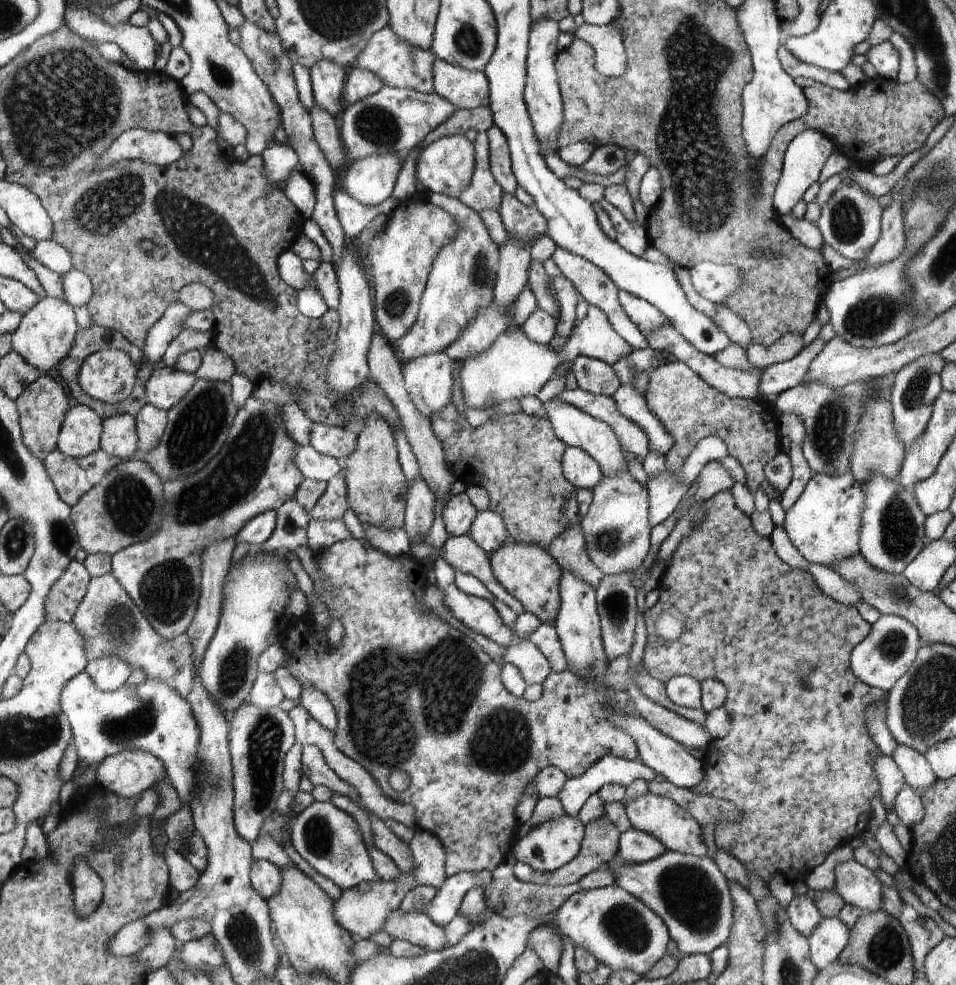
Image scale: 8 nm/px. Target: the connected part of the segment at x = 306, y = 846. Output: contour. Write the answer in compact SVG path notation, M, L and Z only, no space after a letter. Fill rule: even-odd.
M314 801L293 817L290 836L294 850L324 878L348 890L361 882L380 882L364 845L358 822L332 802Z

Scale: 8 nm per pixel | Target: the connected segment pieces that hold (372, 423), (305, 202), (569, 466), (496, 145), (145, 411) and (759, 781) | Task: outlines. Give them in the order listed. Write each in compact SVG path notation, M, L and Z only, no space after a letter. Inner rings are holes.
M368 414L363 425L364 428L357 434L356 450L343 460L348 508L354 511L362 524L380 526L380 528L388 528L388 530L392 527L404 528L408 482L398 460L395 434L392 432L392 428L388 426L388 422L378 414Z
M300 167L295 169L293 174L290 174L290 178L288 178L282 192L284 192L286 198L289 198L294 203L304 220L311 218L315 206L314 186L306 178Z
M566 447L562 457L562 470L564 478L576 490L584 488L593 491L603 477L594 457L576 447Z
M494 125L487 130L489 140L490 172L503 192L514 194L518 182L512 172L508 142L504 133Z
M147 403L135 416L135 422L138 436L137 450L152 450L154 446L158 446L167 426L167 411Z
M730 489L724 490L712 496L712 498L702 501L702 520L700 527L688 537L684 538L678 548L670 558L670 566L660 578L657 589L660 596L656 604L646 609L643 617L647 626L647 642L645 644L642 666L656 680L666 684L675 676L689 676L699 683L703 680L718 680L726 686L726 702L723 707L726 709L731 720L730 732L719 739L712 739L707 746L706 756L701 760L704 769L704 778L698 786L692 788L694 794L710 796L718 800L732 802L738 810L738 818L734 822L718 822L715 830L715 844L718 850L726 850L737 858L748 870L753 872L762 882L768 886L774 876L782 876L784 880L791 883L805 882L806 876L810 870L817 867L836 847L849 843L852 838L863 838L866 832L860 833L858 830L858 820L860 814L868 816L872 813L870 798L880 794L880 784L874 772L875 758L881 755L881 750L876 746L870 730L866 728L866 708L880 704L882 700L887 700L887 693L879 688L872 688L858 680L852 670L850 670L850 654L867 634L870 634L871 624L864 622L860 618L859 612L855 606L842 606L830 596L824 594L824 591L818 586L812 575L805 570L796 570L790 568L788 564L778 558L774 550L771 538L762 538L754 532L752 520L746 516L734 504L734 498L730 494ZM664 612L668 612L673 617L677 617L683 622L683 632L678 639L665 640L656 630L656 622ZM808 664L810 674L806 678L800 678L796 670Z

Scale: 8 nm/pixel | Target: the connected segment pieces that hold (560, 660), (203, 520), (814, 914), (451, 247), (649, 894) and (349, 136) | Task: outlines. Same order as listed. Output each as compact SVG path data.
M541 624L536 628L536 632L532 632L528 638L544 654L554 673L567 669L566 656L562 652L560 639L553 625Z
M250 396L238 409L220 452L206 464L206 468L192 476L182 476L162 483L164 510L156 534L111 556L110 574L118 580L118 584L126 590L138 610L146 615L150 626L164 640L172 640L186 633L194 618L201 595L200 558L204 548L214 542L235 537L251 518L266 511L278 510L294 496L304 478L298 466L294 464L296 450L298 444L288 436L288 430L284 428L280 404L262 402Z
M807 895L794 896L788 905L787 913L790 924L804 938L810 938L814 934L814 930L818 930L820 920L822 920L815 902Z
M429 193L427 199L434 206L446 210L454 218L458 230L456 236L442 246L434 258L414 326L392 345L396 358L402 364L425 354L442 352L458 340L478 310L490 306L496 284L498 244L490 238L480 213L464 206L457 198L442 194Z
M666 851L662 856L650 862L628 864L628 862L620 860L620 856L616 853L616 858L610 860L609 864L614 872L614 878L616 878L614 880L616 885L638 898L654 914L658 914L668 929L668 940L672 940L683 955L709 955L719 946L727 944L728 938L732 934L732 926L734 926L734 904L730 898L726 876L709 857L700 858L696 855Z
M384 85L376 94L345 105L338 118L338 132L346 150L346 160L351 164L370 155L398 154L405 164L412 148L421 142L446 118L457 110L444 97L435 92L426 94L410 89Z

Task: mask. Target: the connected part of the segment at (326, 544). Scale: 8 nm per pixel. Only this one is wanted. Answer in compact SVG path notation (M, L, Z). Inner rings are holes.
M343 518L331 521L309 519L307 526L308 546L317 557L326 552L330 546L350 539L351 536Z

